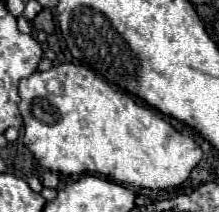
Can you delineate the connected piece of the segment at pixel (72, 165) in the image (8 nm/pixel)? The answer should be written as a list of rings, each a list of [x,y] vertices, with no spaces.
[[[62,63],[48,71],[32,73],[18,83],[18,95],[22,99],[20,113],[24,117],[24,145],[34,153],[38,163],[50,171],[64,175],[98,173],[116,183],[128,183],[134,189],[170,189],[184,183],[202,159],[202,151],[192,137],[178,133],[156,109],[114,89],[106,79],[82,65]]]

